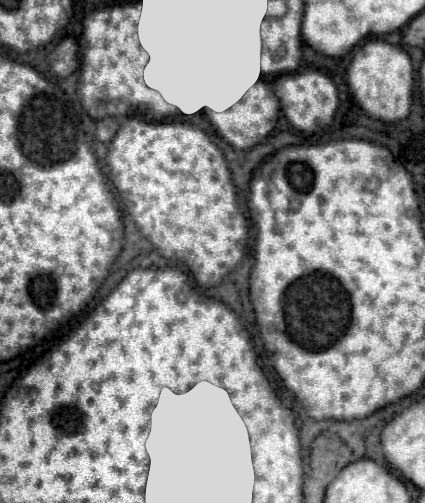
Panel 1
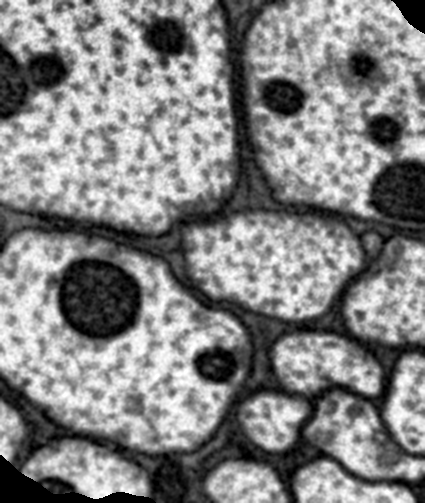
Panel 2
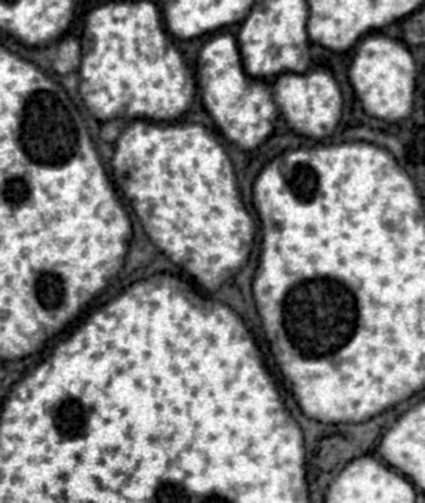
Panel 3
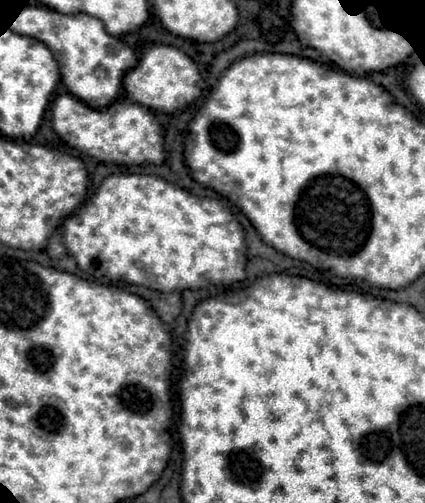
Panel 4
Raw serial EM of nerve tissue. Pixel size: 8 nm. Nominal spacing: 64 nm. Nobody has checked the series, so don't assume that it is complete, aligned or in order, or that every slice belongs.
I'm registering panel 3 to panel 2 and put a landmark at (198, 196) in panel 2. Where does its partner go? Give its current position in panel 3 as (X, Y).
(177, 297)

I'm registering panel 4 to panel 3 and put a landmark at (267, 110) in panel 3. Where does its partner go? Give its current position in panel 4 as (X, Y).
(142, 117)

